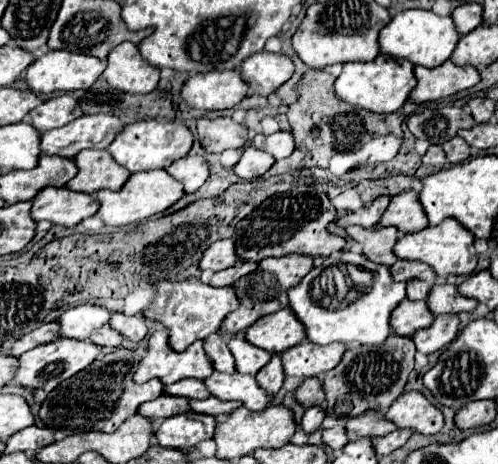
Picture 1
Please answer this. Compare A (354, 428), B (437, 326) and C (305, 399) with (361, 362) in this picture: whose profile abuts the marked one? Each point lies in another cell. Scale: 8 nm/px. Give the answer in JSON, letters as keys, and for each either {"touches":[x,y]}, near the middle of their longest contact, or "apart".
{"A":{"touches":[361,414]},"B":{"touches":[413,343]},"C":{"touches":[322,390]}}

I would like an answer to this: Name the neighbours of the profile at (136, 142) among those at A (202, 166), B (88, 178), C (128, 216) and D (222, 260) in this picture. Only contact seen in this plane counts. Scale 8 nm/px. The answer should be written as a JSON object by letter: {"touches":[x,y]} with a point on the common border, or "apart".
{"A":{"touches":[177,160]},"B":{"touches":[117,162]},"C":{"touches":[148,169]},"D":"apart"}

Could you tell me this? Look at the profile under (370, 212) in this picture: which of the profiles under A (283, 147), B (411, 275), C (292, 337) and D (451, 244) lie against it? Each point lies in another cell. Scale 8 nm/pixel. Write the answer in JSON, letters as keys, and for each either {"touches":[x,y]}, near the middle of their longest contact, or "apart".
{"A":"apart","B":"apart","C":"apart","D":"apart"}

